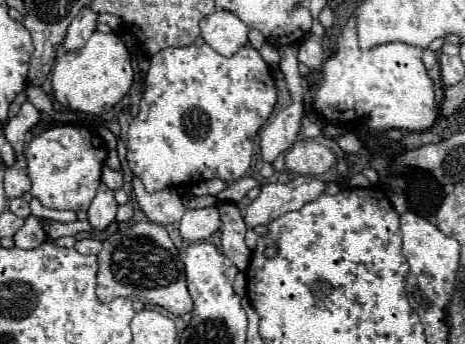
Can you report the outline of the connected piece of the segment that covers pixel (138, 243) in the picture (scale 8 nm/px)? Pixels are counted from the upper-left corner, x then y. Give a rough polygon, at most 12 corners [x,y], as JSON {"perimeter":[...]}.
{"perimeter":[[164,226],[120,228],[98,254],[100,302],[192,312]]}

